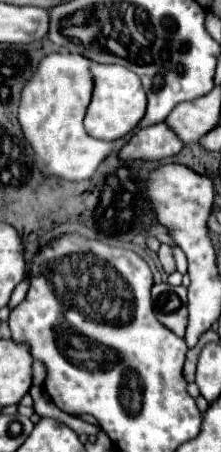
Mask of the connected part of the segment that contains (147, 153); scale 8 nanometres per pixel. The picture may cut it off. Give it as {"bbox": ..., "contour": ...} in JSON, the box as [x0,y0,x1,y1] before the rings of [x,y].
{"bbox":[120,121,184,159],"contour":[[[162,121],[136,131],[130,141],[120,149],[122,159],[164,159],[178,155],[184,143]]]}

